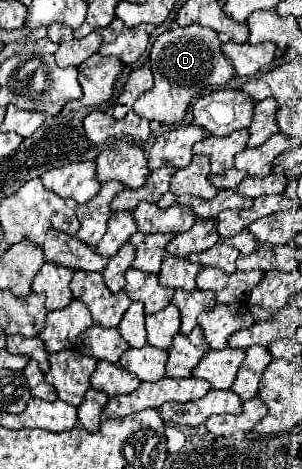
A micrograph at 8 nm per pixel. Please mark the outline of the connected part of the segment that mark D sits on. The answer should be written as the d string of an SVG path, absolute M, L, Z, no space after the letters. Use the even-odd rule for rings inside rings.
M198 24L160 34L150 50L150 66L154 88L134 102L134 112L146 120L158 120L162 124L182 122L192 98L224 86L234 76L232 62L220 52L218 34Z

